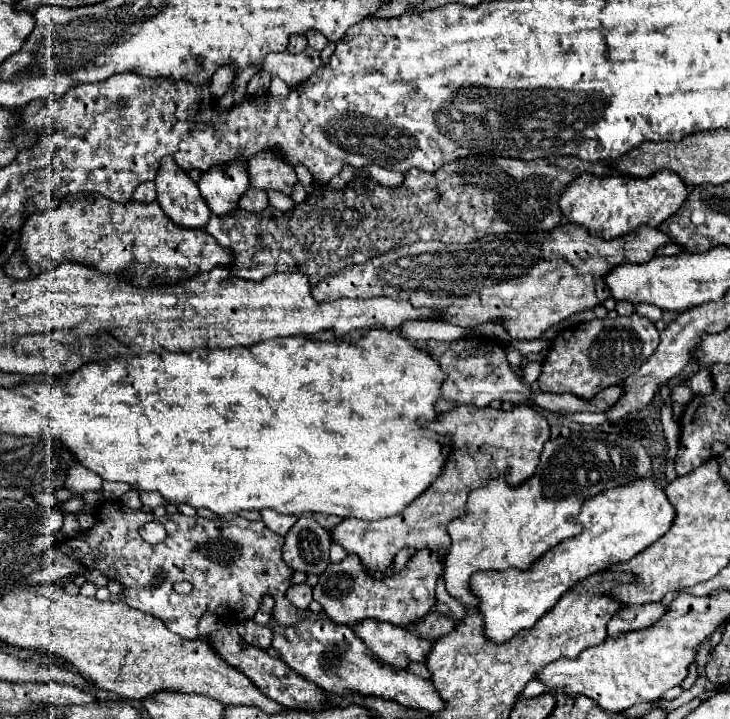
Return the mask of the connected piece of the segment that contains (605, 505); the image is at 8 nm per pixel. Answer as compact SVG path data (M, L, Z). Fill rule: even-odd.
M637 478L635 482L631 482L627 486L605 490L605 492L585 500L581 506L581 512L573 518L575 522L579 522L583 526L581 534L573 536L571 540L563 540L561 544L551 548L547 554L543 554L537 562L533 562L527 570L521 570L521 568L483 570L469 578L467 586L469 586L471 594L477 598L477 606L473 610L483 616L483 634L493 644L509 642L519 630L531 628L547 610L551 610L557 604L557 600L561 598L561 594L567 592L573 584L577 584L579 580L595 574L595 572L607 570L611 564L631 560L635 554L639 554L649 544L659 540L669 530L673 516L675 516L675 510L669 504L669 500L665 498L663 488L655 486L649 478Z

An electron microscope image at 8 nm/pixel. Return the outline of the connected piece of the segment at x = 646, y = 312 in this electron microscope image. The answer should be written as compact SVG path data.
M647 303L635 305L635 313L648 318L654 323L662 318L662 310L655 305Z

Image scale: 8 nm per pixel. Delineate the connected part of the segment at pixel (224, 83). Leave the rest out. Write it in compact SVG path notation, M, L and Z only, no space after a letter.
M225 66L221 70L217 70L217 74L213 74L213 80L211 80L211 94L215 98L223 98L225 92L231 88L231 66Z

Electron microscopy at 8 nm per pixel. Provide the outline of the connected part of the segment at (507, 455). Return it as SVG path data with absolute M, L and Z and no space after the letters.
M455 406L453 410L437 416L437 420L433 422L433 430L451 440L449 454L439 478L435 478L435 482L419 498L415 498L397 516L381 518L375 522L345 518L339 526L329 530L331 542L345 548L349 554L357 554L367 572L385 572L395 554L405 546L415 546L419 550L447 550L447 524L449 520L465 514L469 492L483 488L489 480L501 476L509 466L509 482L521 484L535 472L543 444L549 440L547 420L529 406L515 406L509 412L489 406Z

